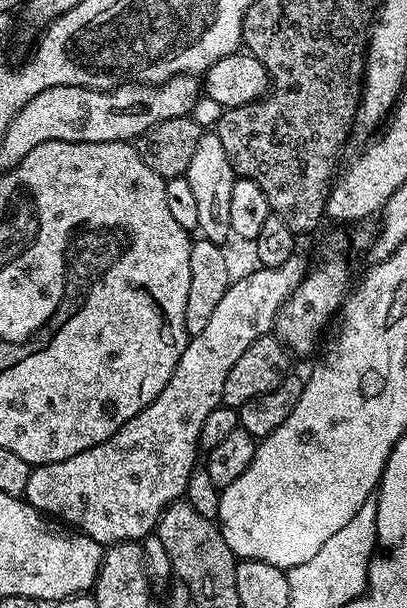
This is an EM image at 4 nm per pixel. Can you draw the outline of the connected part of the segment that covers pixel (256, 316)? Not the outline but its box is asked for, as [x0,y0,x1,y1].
[23,254,310,546]

